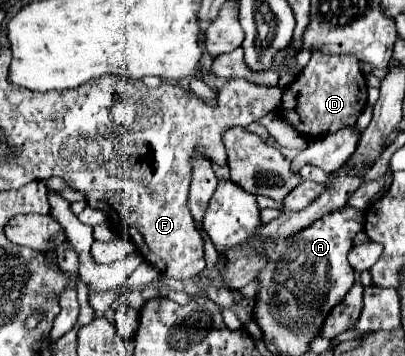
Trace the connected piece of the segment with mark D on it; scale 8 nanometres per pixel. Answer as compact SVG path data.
M313 53L303 73L283 91L279 117L299 135L315 139L335 133L341 127L355 125L367 103L367 79L353 55L321 55Z

